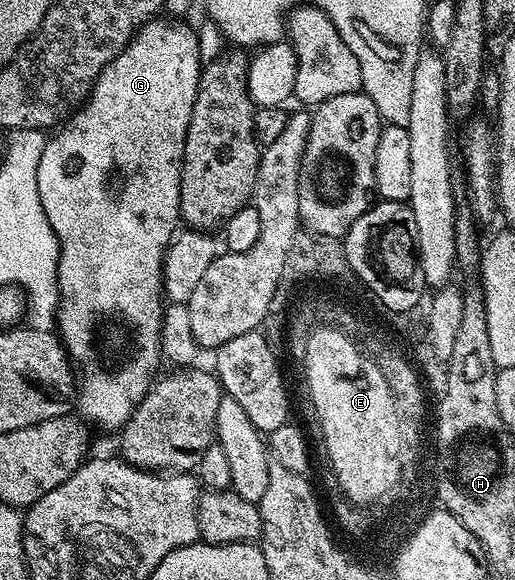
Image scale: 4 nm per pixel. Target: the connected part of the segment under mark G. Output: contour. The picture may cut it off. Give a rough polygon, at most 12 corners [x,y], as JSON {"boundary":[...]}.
{"boundary":[[150,18],[50,137],[56,333],[120,431],[158,377],[203,59]]}

